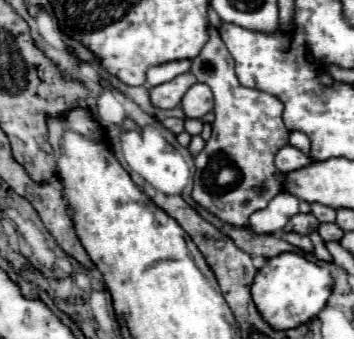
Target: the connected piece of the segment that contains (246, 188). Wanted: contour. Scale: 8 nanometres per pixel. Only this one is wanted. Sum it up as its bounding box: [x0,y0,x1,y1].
[190,28,290,226]

